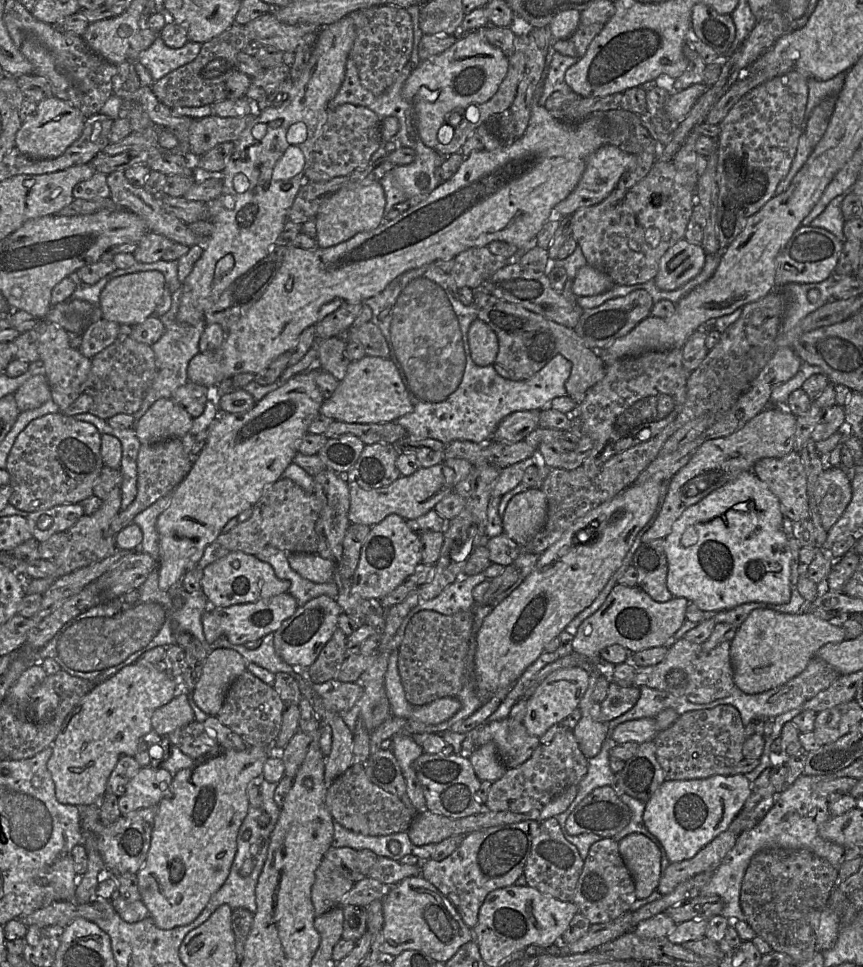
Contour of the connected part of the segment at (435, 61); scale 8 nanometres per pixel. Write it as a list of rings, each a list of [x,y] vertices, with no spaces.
[[[478,31],[458,33],[458,40],[450,48],[440,54],[422,60],[411,72],[402,88],[402,96],[414,109],[416,127],[422,142],[435,150],[439,142],[438,131],[448,123],[454,127],[455,122],[464,113],[462,110],[471,104],[481,104],[488,101],[504,80],[509,67],[508,56],[501,49],[491,45]]]

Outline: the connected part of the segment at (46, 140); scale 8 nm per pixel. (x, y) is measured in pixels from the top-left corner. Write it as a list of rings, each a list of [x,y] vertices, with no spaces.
[[[49,97],[37,104],[36,111],[22,122],[16,133],[15,147],[24,155],[34,159],[56,158],[81,135],[86,117],[66,101]]]

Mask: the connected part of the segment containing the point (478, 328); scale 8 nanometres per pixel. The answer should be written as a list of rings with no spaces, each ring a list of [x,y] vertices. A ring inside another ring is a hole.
[[[479,320],[472,322],[468,330],[470,356],[478,366],[493,365],[499,350],[498,338],[491,327]]]

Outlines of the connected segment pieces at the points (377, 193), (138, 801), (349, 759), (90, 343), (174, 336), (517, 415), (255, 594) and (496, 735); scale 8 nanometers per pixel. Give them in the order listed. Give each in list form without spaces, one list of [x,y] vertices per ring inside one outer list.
[[[361,181],[343,186],[322,203],[315,217],[318,247],[328,248],[357,233],[377,228],[384,222],[385,204],[385,192],[379,181]]]
[[[141,767],[127,784],[125,793],[118,799],[121,815],[157,806],[167,793],[172,780],[172,774],[164,768]]]
[[[295,672],[300,691],[306,697],[322,724],[332,728],[332,750],[325,762],[324,781],[329,787],[335,779],[353,765],[353,734],[346,726],[340,714],[328,709],[321,696]]]
[[[104,318],[90,323],[82,333],[81,354],[92,359],[96,354],[110,346],[117,338],[120,324]]]
[[[179,288],[172,293],[172,305],[168,312],[160,316],[159,319],[165,326],[165,332],[161,338],[152,345],[155,354],[155,376],[145,393],[143,402],[139,410],[133,414],[135,423],[143,416],[149,407],[161,398],[170,398],[172,393],[180,386],[188,382],[187,369],[191,359],[198,354],[201,335],[205,330],[205,321],[199,320],[196,324],[179,323],[176,319],[183,288]]]
[[[527,410],[511,413],[497,425],[492,440],[504,444],[522,441],[530,432],[539,427],[540,411]]]
[[[240,551],[232,552],[204,568],[201,591],[213,608],[236,604],[254,603],[289,591],[290,581],[278,579],[270,564],[255,555]]]
[[[507,718],[482,723],[466,733],[460,755],[469,756],[488,742],[495,743],[498,756],[507,769],[523,764],[540,745],[539,737],[529,735],[523,722]]]

